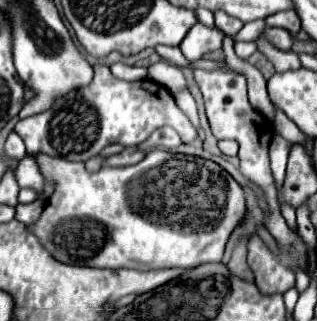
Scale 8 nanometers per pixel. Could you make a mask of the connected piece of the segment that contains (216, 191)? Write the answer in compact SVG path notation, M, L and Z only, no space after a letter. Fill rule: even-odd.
M150 150L142 162L134 164L134 166L124 166L124 168L110 168L104 166L98 172L86 172L84 164L76 164L76 162L68 162L64 158L52 158L46 154L38 154L36 156L40 172L48 178L52 178L56 182L56 190L54 194L48 198L46 208L40 216L40 220L32 226L28 226L28 230L36 232L36 236L40 238L40 242L46 246L46 250L60 262L68 262L68 264L80 264L80 266L94 266L94 268L136 268L136 270L158 270L158 268L196 268L200 264L210 264L210 262L220 262L224 256L224 248L226 242L230 238L230 234L238 228L238 224L244 222L246 218L246 198L244 198L244 190L242 186L216 162L212 160L204 160L198 156L188 156L188 154L172 154L172 152L164 152L164 150Z

